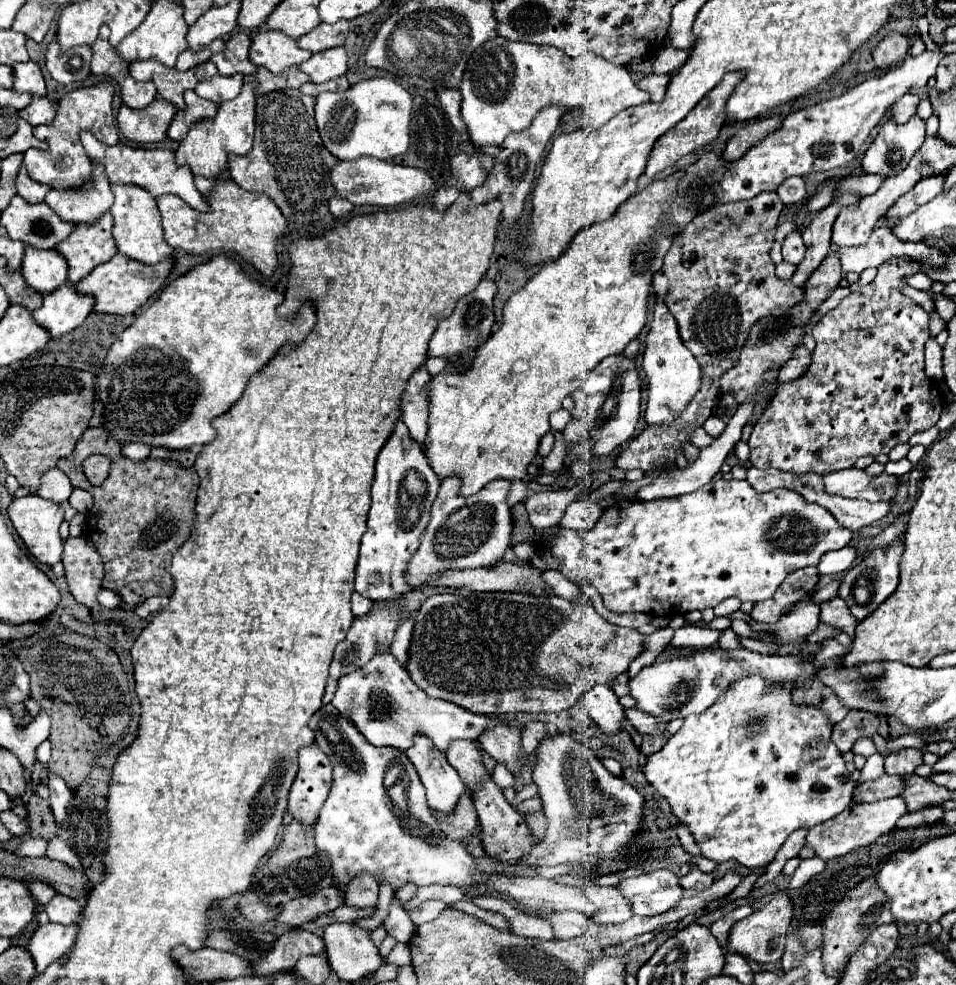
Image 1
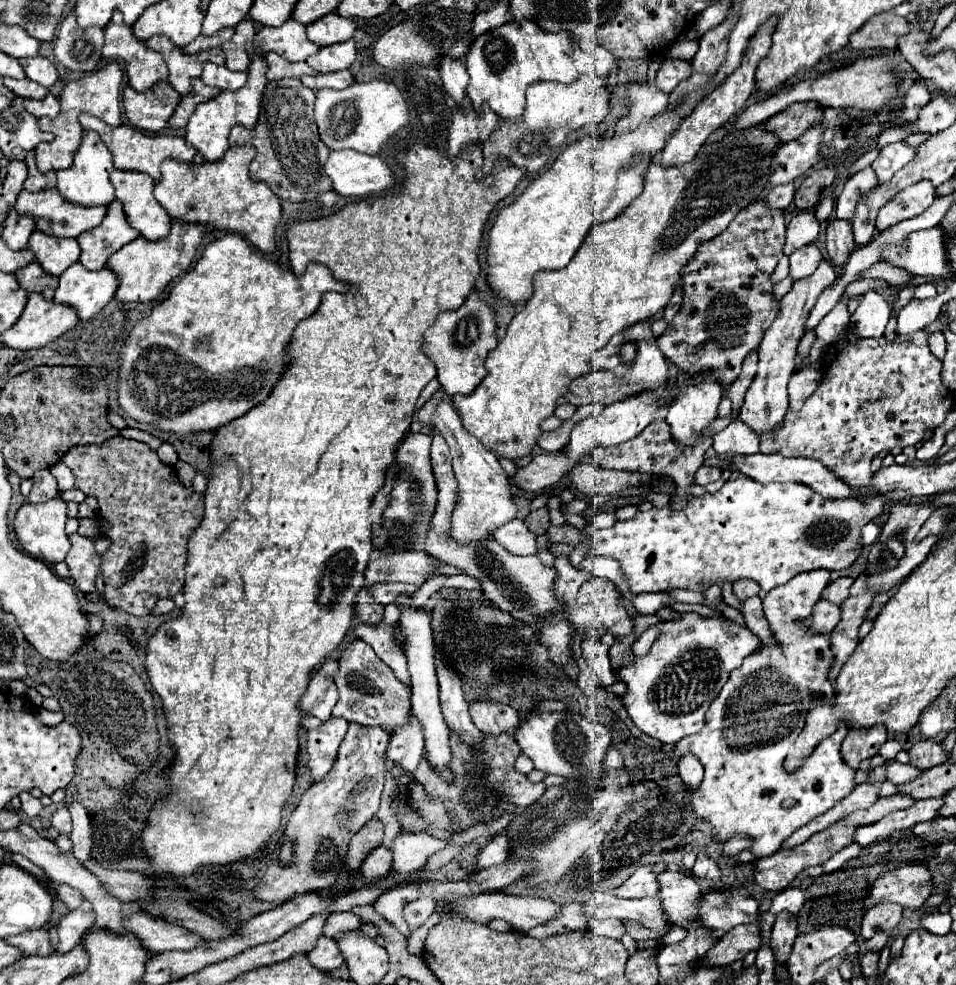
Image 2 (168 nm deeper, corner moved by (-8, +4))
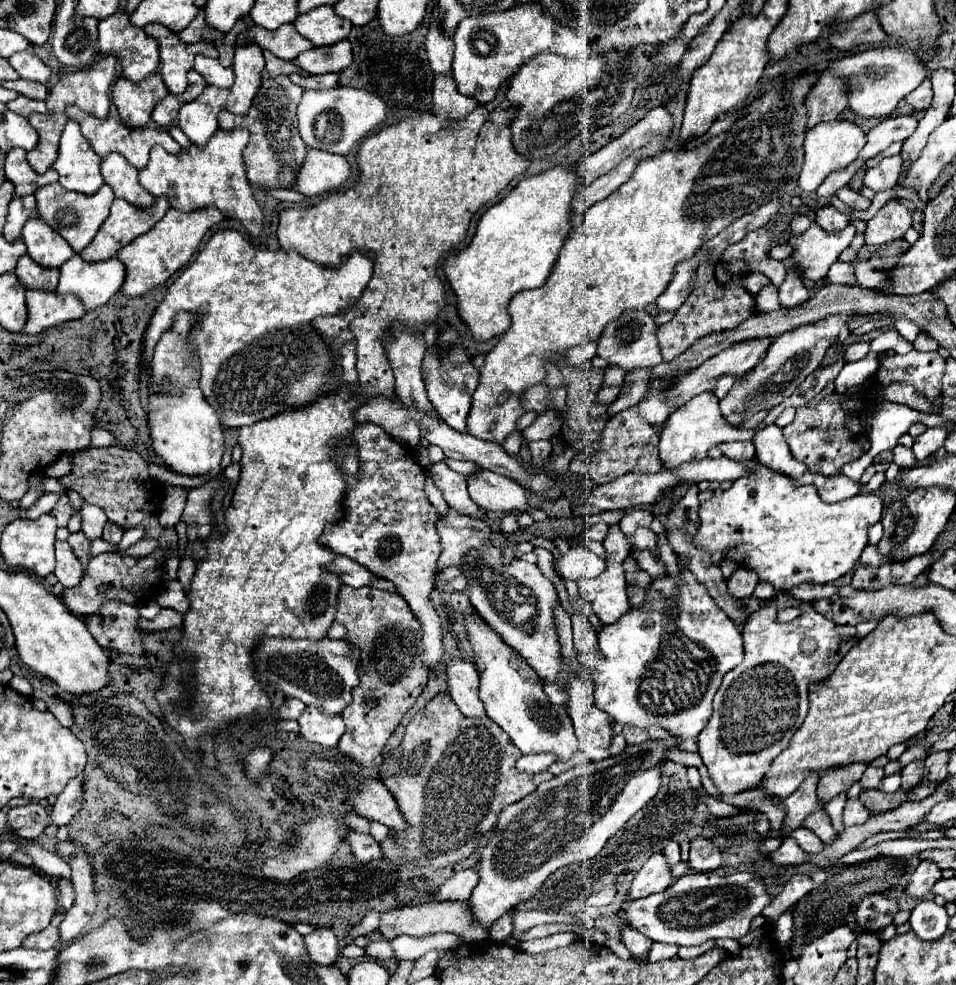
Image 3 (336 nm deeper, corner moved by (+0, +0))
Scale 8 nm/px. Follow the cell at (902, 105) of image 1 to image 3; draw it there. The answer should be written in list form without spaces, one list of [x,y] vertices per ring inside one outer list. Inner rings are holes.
[[[925,79],[915,91],[911,91],[907,97],[907,103],[917,109],[917,111],[925,111],[929,105],[931,105],[931,99],[933,99],[933,91],[931,91],[931,81]]]

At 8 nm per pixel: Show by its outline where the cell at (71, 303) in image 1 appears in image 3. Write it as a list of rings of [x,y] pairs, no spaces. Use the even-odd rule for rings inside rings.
[[[75,253],[59,269],[61,269],[61,277],[59,277],[57,293],[73,293],[73,295],[77,295],[83,301],[83,305],[85,305],[87,311],[105,305],[121,289],[121,285],[125,281],[125,265],[117,257],[111,257],[107,261],[89,263],[79,253]]]

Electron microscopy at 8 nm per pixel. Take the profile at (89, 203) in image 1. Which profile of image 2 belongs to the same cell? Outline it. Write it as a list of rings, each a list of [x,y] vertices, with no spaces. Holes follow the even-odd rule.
[[[85,131],[83,143],[75,153],[73,165],[69,169],[57,173],[57,191],[61,193],[61,197],[65,197],[65,201],[69,201],[73,205],[81,205],[81,207],[103,205],[103,207],[107,207],[111,201],[115,201],[115,189],[109,181],[109,175],[113,169],[115,169],[113,155],[103,145],[101,137],[97,137],[97,133],[93,133],[93,131]]]

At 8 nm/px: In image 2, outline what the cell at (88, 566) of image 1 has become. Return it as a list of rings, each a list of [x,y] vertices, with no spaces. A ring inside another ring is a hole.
[[[77,533],[69,535],[69,541],[71,541],[71,551],[65,563],[69,565],[75,587],[81,593],[93,593],[101,569],[101,557],[95,551],[95,541]]]

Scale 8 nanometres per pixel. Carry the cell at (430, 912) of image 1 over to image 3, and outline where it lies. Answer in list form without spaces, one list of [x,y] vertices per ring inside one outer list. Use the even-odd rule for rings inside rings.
[[[505,914],[499,918],[493,927],[489,930],[489,936],[495,942],[503,942],[511,935],[512,931],[512,917],[510,914]]]

